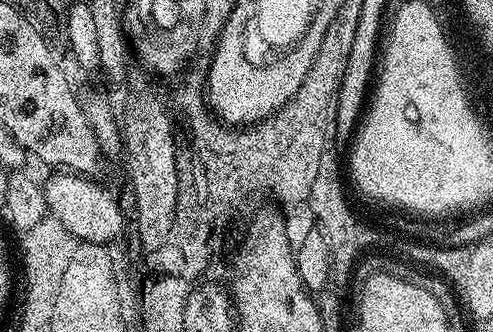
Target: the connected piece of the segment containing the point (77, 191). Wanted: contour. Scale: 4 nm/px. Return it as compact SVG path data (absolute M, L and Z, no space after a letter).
M56 172L52 179L43 183L45 204L50 213L65 225L73 237L80 242L93 242L94 244L108 246L124 230L124 210L120 207L119 197L115 193L105 194L107 185L96 183L91 177L71 172Z

